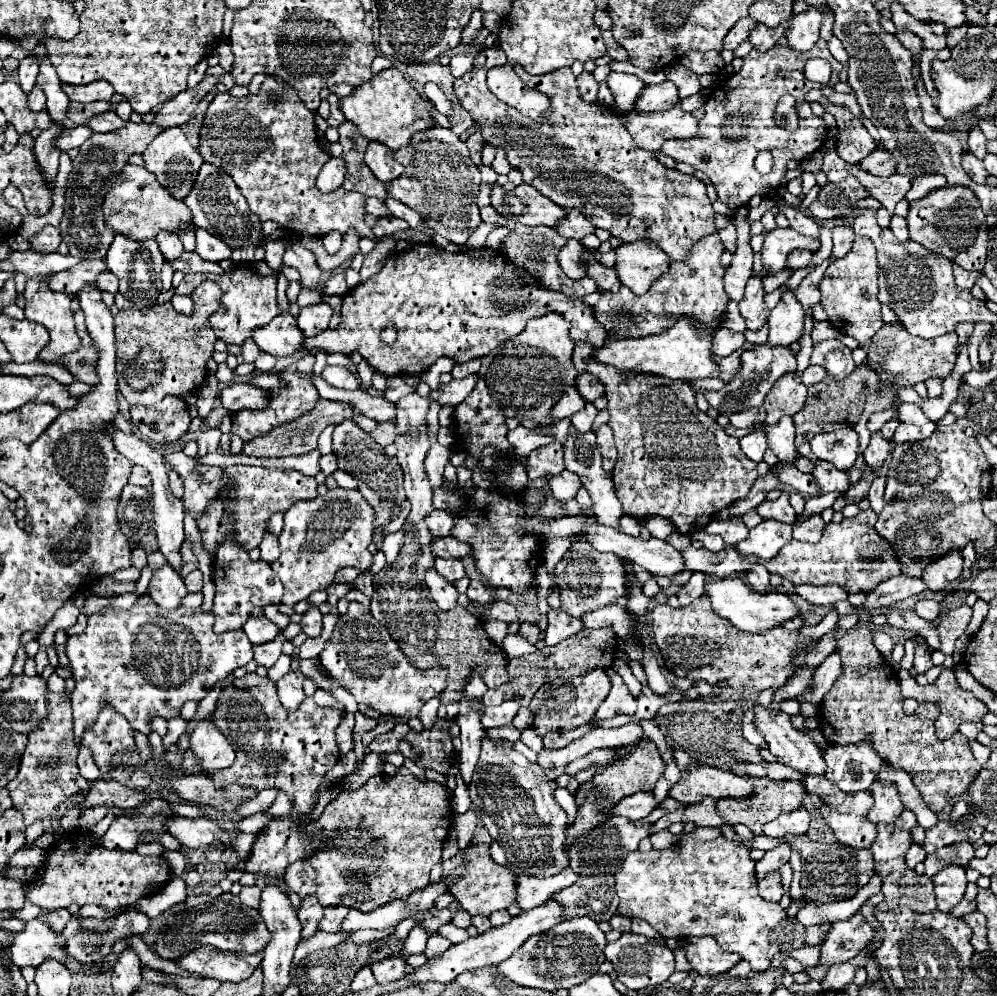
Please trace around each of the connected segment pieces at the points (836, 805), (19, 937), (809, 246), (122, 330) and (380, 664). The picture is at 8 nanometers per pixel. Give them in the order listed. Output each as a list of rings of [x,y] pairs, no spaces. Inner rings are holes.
[[[807,776],[803,780],[803,786],[807,790],[807,794],[811,794],[811,800],[813,804],[819,808],[823,820],[829,824],[825,824],[821,818],[813,818],[813,824],[809,828],[809,838],[811,840],[835,840],[839,844],[845,844],[845,846],[851,846],[855,850],[863,850],[863,848],[869,848],[875,838],[877,838],[877,830],[875,830],[875,824],[871,824],[867,820],[867,812],[873,804],[871,800],[871,794],[869,792],[855,792],[855,794],[847,794],[847,792],[841,792],[839,788],[835,788],[835,784],[831,784],[825,776]]]
[[[39,918],[25,922],[25,928],[13,934],[11,954],[13,964],[19,968],[23,966],[37,968],[45,958],[55,958],[61,962],[65,960],[65,952],[55,940],[55,932]]]
[[[775,228],[765,234],[763,242],[763,254],[761,262],[767,274],[777,274],[785,268],[787,254],[795,248],[805,248],[811,252],[819,250],[819,240],[807,240],[805,236],[799,236],[797,232],[791,232],[791,228]]]
[[[205,280],[201,282],[193,294],[195,310],[191,316],[179,314],[173,310],[171,302],[165,302],[161,306],[153,306],[149,314],[141,314],[139,310],[119,310],[115,316],[115,338],[117,338],[117,372],[119,372],[119,392],[125,396],[129,404],[141,404],[141,406],[153,406],[161,402],[167,394],[175,394],[179,398],[187,396],[193,392],[207,376],[205,362],[213,354],[213,344],[215,344],[215,332],[209,326],[209,316],[219,308],[221,304],[221,288]]]
[[[349,602],[349,610],[339,616],[319,662],[333,680],[355,696],[359,704],[367,704],[379,714],[415,718],[419,716],[423,702],[437,696],[447,686],[447,668],[433,666],[419,670],[411,666],[387,628],[373,618],[367,606],[359,602]]]

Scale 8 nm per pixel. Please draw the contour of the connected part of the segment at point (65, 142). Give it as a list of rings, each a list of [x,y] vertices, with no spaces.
[[[75,126],[75,128],[71,128],[71,130],[65,130],[61,136],[59,136],[59,140],[57,140],[57,146],[61,148],[61,150],[69,150],[69,148],[79,148],[85,140],[89,140],[91,138],[91,134],[93,134],[93,130],[89,128],[89,126]]]

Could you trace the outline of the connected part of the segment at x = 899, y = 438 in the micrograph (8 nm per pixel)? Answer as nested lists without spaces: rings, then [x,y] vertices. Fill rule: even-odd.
[[[927,422],[927,424],[923,424],[923,426],[915,426],[915,424],[901,424],[899,428],[897,428],[897,432],[895,432],[895,436],[893,436],[893,444],[897,446],[897,444],[903,444],[903,442],[915,442],[915,440],[925,440],[925,438],[929,438],[931,434],[933,434],[933,430],[935,430],[935,424],[933,422]]]

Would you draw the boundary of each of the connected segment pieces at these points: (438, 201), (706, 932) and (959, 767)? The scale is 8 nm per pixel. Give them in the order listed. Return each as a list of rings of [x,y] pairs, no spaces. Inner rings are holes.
[[[429,128],[415,136],[415,140],[425,140],[425,148],[417,150],[415,144],[395,152],[395,160],[403,164],[403,174],[387,184],[387,194],[411,210],[419,212],[435,234],[445,236],[449,242],[465,246],[469,234],[481,222],[477,208],[477,194],[481,184],[481,172],[473,164],[467,144],[449,128]]]
[[[723,836],[709,842],[693,842],[673,844],[665,850],[649,850],[649,852],[631,852],[621,870],[615,874],[615,890],[619,896],[619,914],[629,918],[647,920],[663,938],[687,938],[687,936],[713,936],[719,946],[727,952],[737,952],[745,958],[751,968],[767,970],[771,960],[781,950],[797,950],[803,948],[805,942],[805,926],[789,916],[779,902],[767,902],[759,896],[757,876],[755,876],[755,860],[749,856],[749,848],[737,840],[727,840]]]
[[[857,626],[837,640],[843,674],[823,698],[821,730],[831,744],[861,744],[869,732],[873,736],[871,746],[879,752],[883,762],[905,770],[921,792],[925,804],[933,812],[941,812],[951,798],[969,790],[981,768],[963,734],[955,734],[949,740],[939,740],[935,736],[939,704],[923,702],[913,716],[903,714],[899,678],[875,648],[871,632],[869,626]]]

